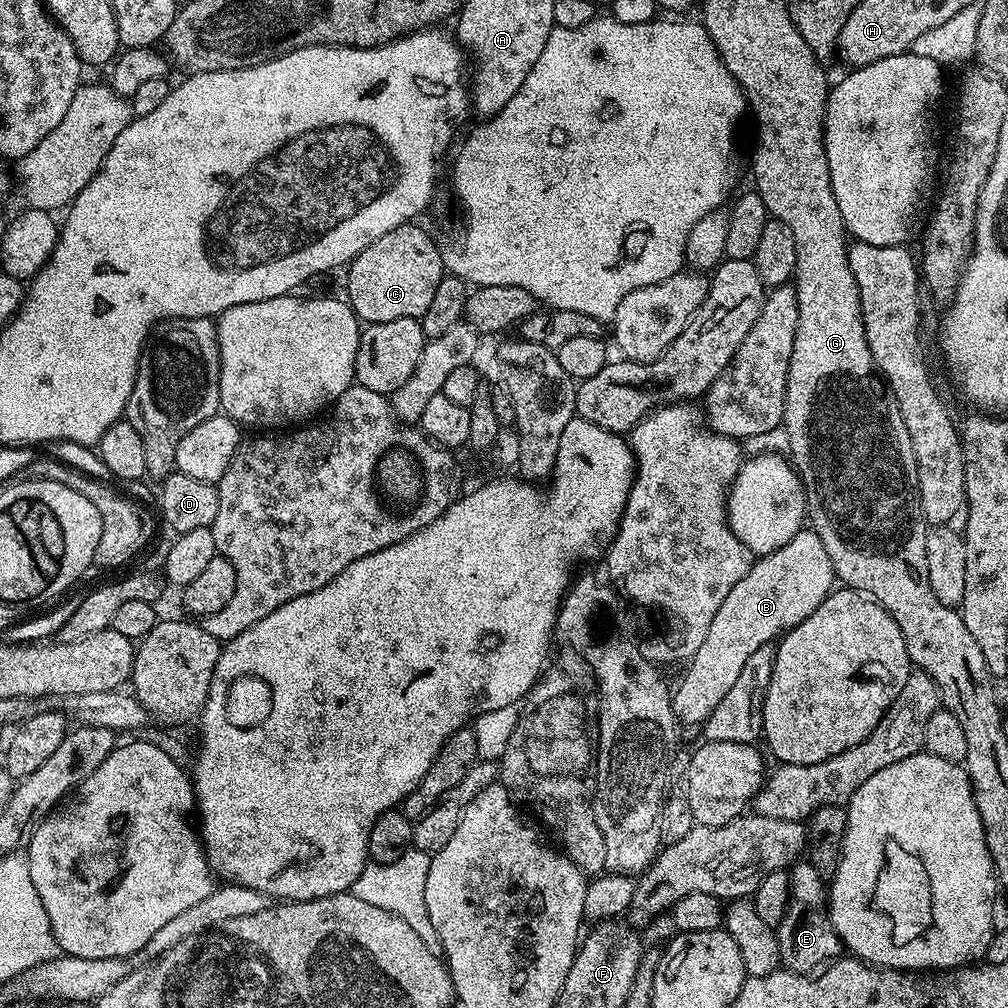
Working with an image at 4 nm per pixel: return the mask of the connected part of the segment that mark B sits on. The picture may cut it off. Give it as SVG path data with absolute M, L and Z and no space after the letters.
M802 530L794 534L794 538L786 542L786 546L753 559L750 570L746 570L746 578L740 579L734 590L726 594L722 606L718 606L718 614L714 614L714 622L710 622L710 630L706 630L702 646L698 646L692 659L687 661L685 668L688 669L685 670L680 685L677 688L675 685L672 692L672 709L676 715L677 725L681 729L703 729L710 714L714 714L714 706L718 706L718 702L722 702L722 697L730 690L730 686L734 686L742 666L746 666L746 658L750 658L754 650L772 644L788 629L798 626L798 622L810 618L810 614L814 614L814 610L822 606L828 593L833 591L835 580L836 574L832 569L830 554L826 554L826 546L822 546L818 534L811 530Z

